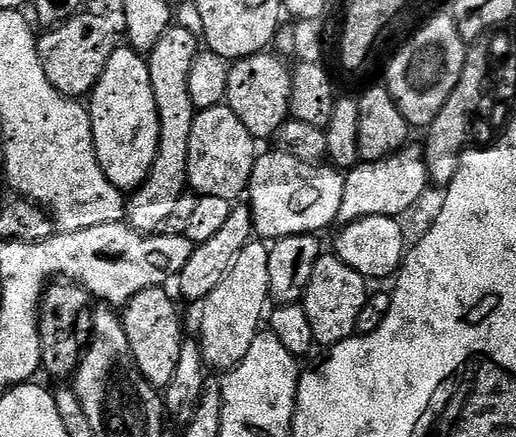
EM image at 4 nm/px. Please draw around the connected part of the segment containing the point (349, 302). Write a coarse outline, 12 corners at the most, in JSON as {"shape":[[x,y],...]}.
{"shape":[[320,255],[302,303],[321,349],[357,335],[369,281]]}

